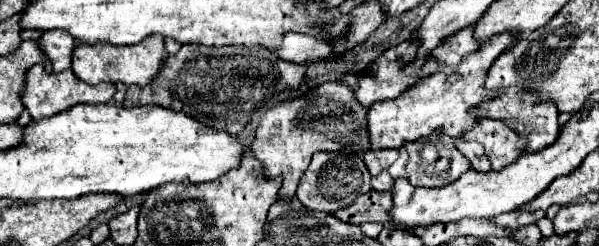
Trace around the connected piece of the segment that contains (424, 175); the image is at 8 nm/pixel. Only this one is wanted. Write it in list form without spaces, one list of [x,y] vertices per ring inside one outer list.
[[[436,130],[426,138],[418,138],[414,142],[406,142],[404,150],[408,152],[408,164],[406,164],[406,172],[408,172],[408,182],[412,186],[446,186],[448,182],[454,182],[456,178],[460,178],[460,174],[464,174],[470,166],[468,160],[460,154],[460,150],[454,144],[454,138],[444,134],[444,130]]]

